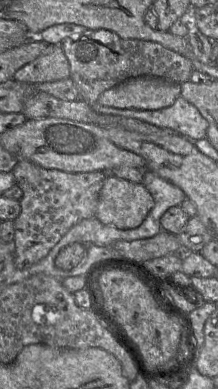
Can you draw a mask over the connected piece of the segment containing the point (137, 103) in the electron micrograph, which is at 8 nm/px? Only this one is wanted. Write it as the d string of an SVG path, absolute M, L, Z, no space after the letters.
M158 77L130 78L104 91L98 103L118 109L158 110L175 102L180 85Z

